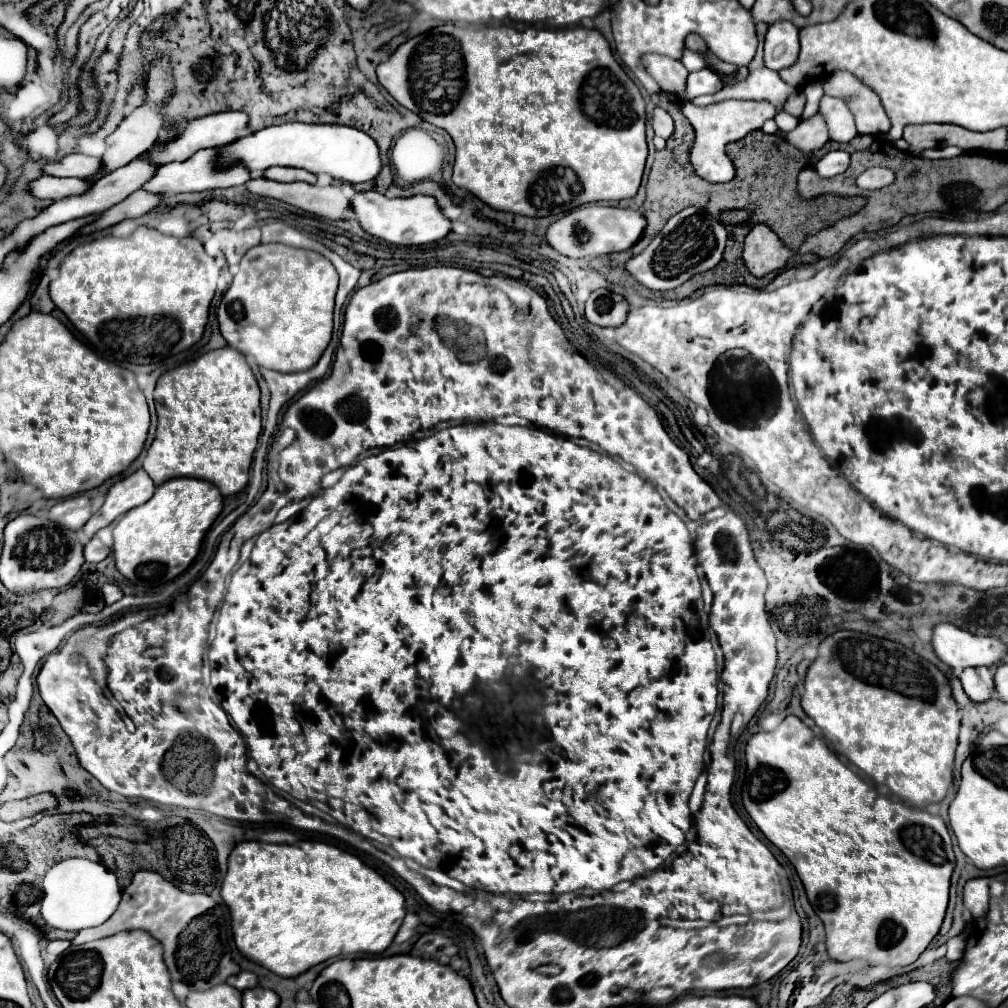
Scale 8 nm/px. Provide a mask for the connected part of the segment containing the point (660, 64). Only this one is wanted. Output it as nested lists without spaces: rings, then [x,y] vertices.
[[[648,54],[644,56],[644,66],[650,72],[650,76],[658,82],[662,92],[676,94],[676,96],[684,92],[688,70],[682,66],[680,60],[672,60],[668,56],[658,56],[658,54]]]

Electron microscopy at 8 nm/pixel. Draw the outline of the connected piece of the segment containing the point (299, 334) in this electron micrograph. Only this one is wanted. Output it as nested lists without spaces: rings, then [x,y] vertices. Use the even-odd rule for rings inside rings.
[[[258,244],[240,260],[240,270],[218,306],[220,332],[226,342],[242,354],[254,356],[258,366],[276,372],[308,370],[320,358],[320,352],[332,338],[332,314],[338,276],[332,264],[312,250],[298,250],[284,244]]]

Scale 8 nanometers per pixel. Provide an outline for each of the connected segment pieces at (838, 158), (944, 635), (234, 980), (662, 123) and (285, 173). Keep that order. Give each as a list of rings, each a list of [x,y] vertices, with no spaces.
[[[832,150],[828,152],[824,158],[820,158],[816,162],[816,172],[818,176],[822,178],[832,178],[836,174],[842,174],[850,164],[850,154],[848,152],[842,152],[842,150]]]
[[[954,624],[932,628],[932,648],[944,664],[958,672],[968,666],[992,666],[1006,656],[1006,646],[998,638],[974,636]]]
[[[238,972],[238,974],[234,974],[234,976],[230,976],[228,980],[226,980],[230,986],[238,988],[238,990],[246,990],[246,988],[254,988],[258,984],[258,978],[256,978],[256,974],[254,972]]]
[[[654,108],[650,124],[652,124],[656,136],[662,136],[662,138],[668,139],[673,134],[674,122],[670,114],[666,110],[662,110],[662,108]]]
[[[272,166],[268,170],[264,170],[264,178],[276,180],[276,182],[310,182],[316,184],[316,176],[308,170],[300,170],[300,168],[284,168],[284,166]]]

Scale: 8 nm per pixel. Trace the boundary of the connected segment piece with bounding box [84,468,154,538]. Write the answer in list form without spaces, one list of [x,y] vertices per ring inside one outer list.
[[[144,468],[118,480],[116,484],[110,486],[102,508],[84,524],[86,536],[92,538],[100,528],[108,526],[112,520],[126,514],[130,508],[140,506],[146,500],[150,500],[152,494],[154,494],[154,482],[144,472]]]

